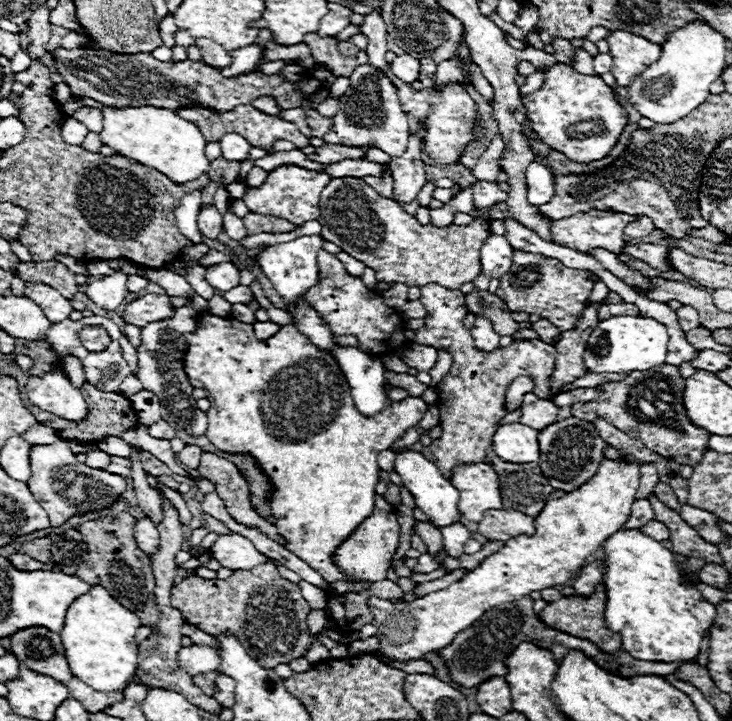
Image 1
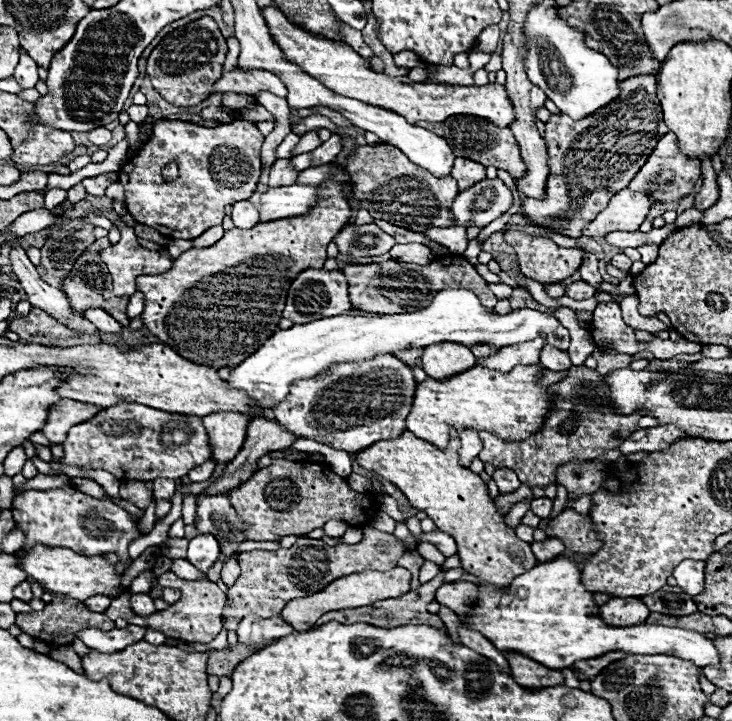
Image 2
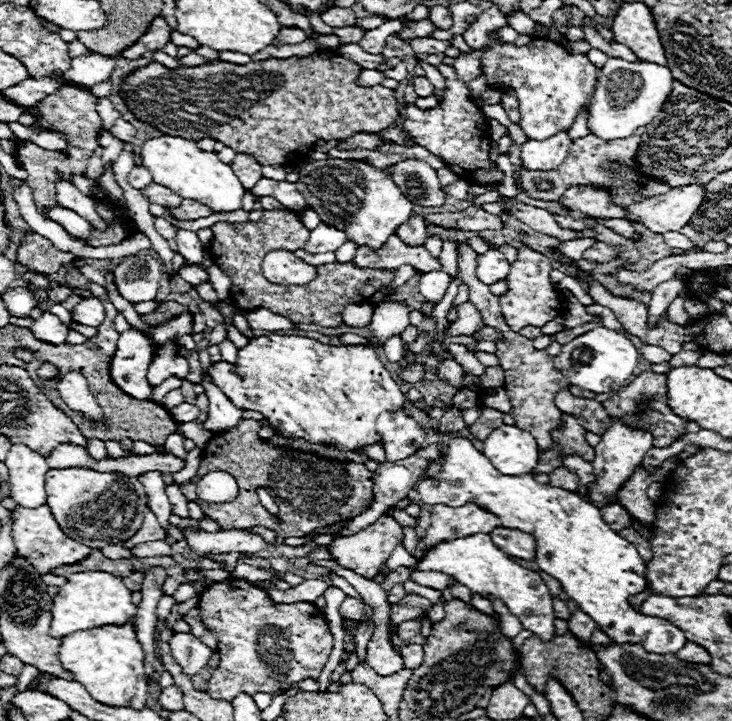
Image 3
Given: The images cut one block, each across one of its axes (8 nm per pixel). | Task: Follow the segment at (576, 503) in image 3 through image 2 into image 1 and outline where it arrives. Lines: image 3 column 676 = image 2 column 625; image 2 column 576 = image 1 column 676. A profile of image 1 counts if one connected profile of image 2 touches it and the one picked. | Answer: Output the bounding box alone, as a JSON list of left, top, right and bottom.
[604,528,716,662]

